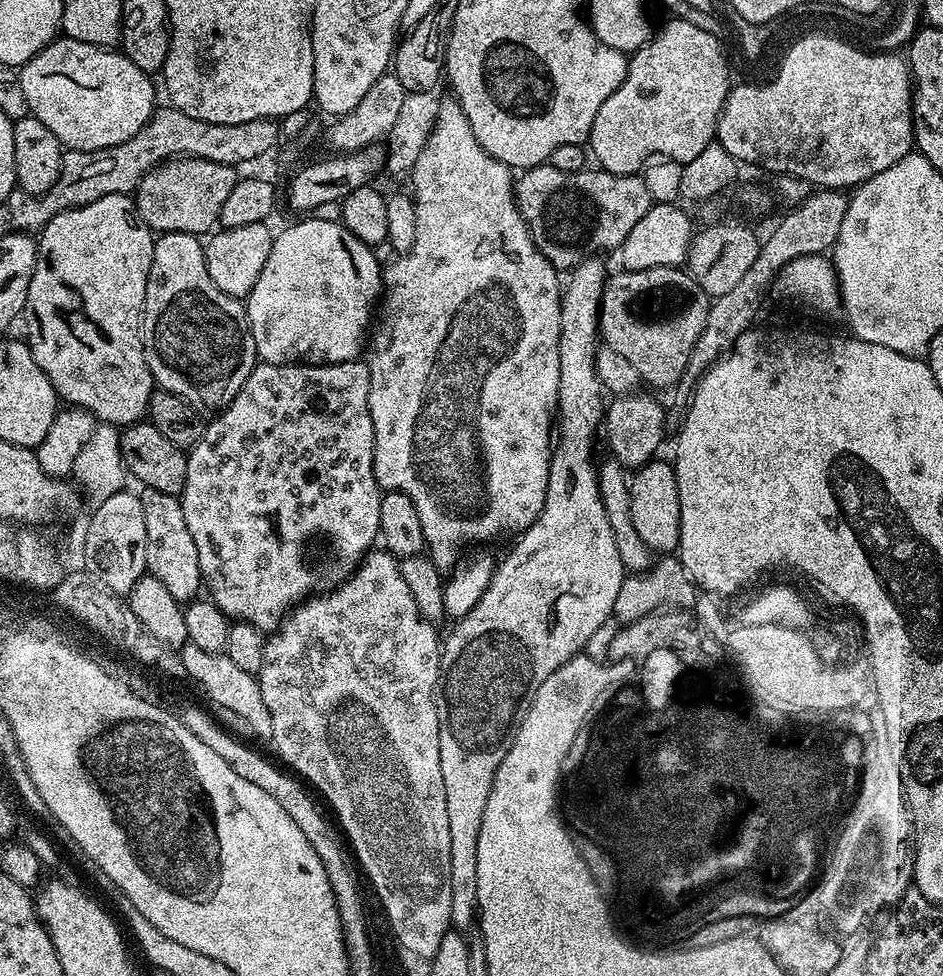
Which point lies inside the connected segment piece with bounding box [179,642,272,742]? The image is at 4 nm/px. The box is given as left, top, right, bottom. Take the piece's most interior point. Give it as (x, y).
(230, 687)

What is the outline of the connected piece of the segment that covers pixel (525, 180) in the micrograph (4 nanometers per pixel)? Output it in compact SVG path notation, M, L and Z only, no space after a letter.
M545 162L536 168L521 171L515 177L516 205L526 222L529 234L532 235L532 241L557 270L571 270L585 259L587 252L584 251L588 248L588 224L592 227L592 240L598 247L616 250L654 203L650 190L646 190L643 175L623 176L603 170L595 171L585 170L566 174L566 170L558 170L551 162Z

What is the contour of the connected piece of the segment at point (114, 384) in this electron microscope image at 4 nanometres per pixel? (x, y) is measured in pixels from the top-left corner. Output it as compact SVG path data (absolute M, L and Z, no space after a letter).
M106 194L106 198L98 198L98 202L90 202L86 206L59 212L54 218L50 218L48 225L38 233L36 265L34 274L30 278L30 290L26 294L22 313L22 320L28 323L28 336L26 335L28 349L34 354L34 362L38 362L38 366L42 366L46 378L50 378L57 397L65 405L71 406L73 409L84 409L105 425L139 424L148 414L148 403L154 391L154 381L144 357L142 309L146 298L146 278L150 274L150 262L154 258L155 245L152 229L137 215L135 199L128 194Z

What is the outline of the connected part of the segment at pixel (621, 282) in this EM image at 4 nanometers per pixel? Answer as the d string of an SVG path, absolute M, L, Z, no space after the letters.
M679 267L618 272L617 276L609 275L604 285L599 335L610 350L622 354L622 358L627 358L634 365L645 385L671 389L682 378L686 362L690 362L690 350L694 350L694 342L698 342L706 326L710 298L696 285L691 275Z

